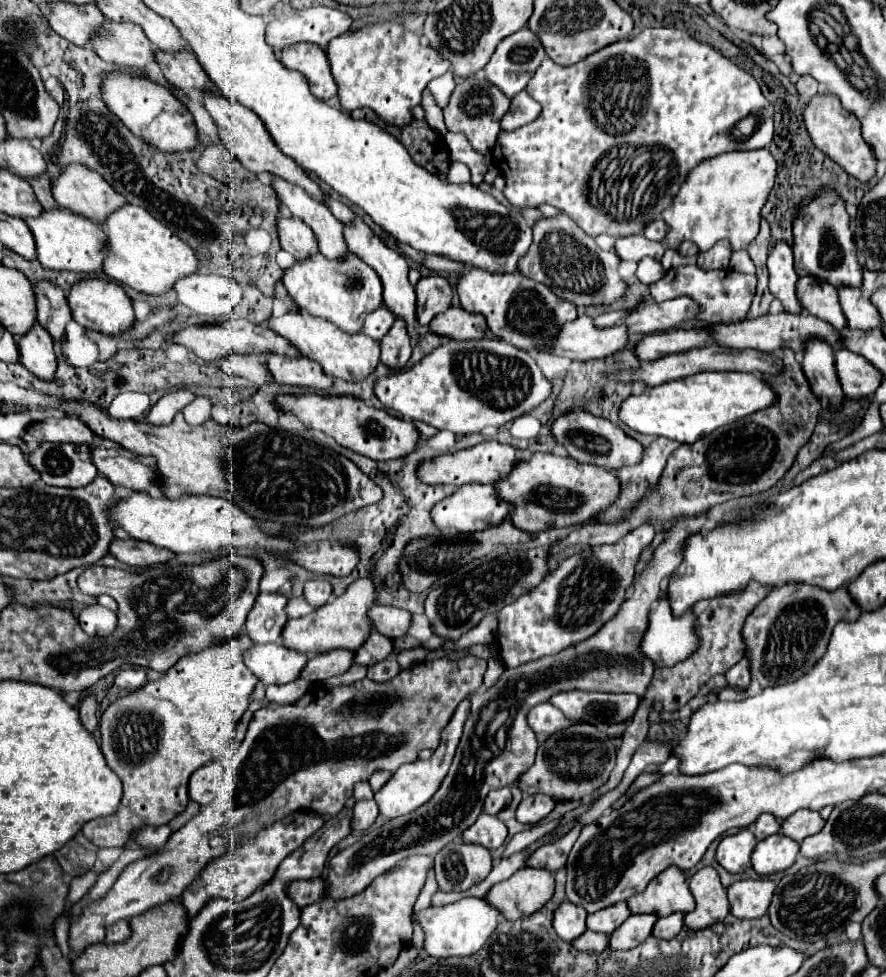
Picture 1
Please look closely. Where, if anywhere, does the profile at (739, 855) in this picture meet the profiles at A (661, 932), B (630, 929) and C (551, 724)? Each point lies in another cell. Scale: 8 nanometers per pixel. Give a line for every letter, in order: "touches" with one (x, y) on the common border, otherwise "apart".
A: apart
B: apart
C: apart

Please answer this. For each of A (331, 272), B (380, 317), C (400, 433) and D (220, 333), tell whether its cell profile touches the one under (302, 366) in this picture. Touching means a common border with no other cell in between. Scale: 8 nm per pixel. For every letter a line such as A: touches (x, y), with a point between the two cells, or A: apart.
A: apart
B: apart
C: touches (316, 391)
D: touches (282, 354)

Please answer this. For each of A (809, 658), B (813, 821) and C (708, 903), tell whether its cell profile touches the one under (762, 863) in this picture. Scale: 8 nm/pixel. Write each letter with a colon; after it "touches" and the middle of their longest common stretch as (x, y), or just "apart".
A: apart
B: touches (788, 836)
C: apart

